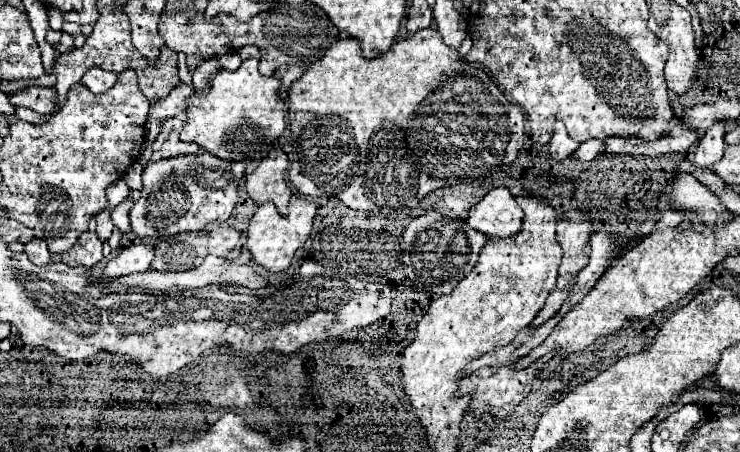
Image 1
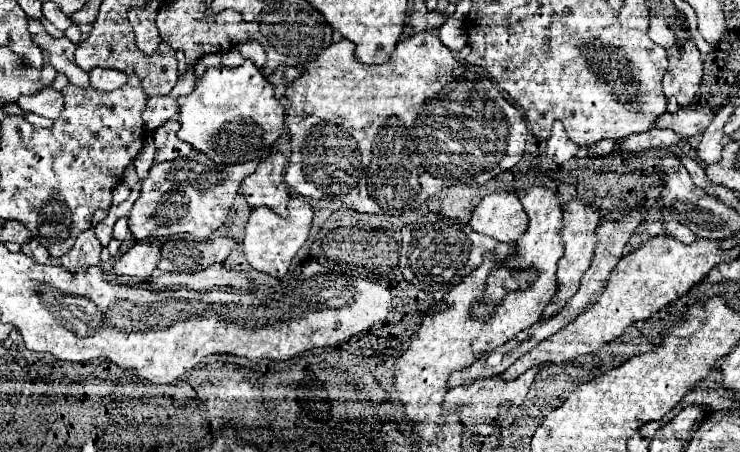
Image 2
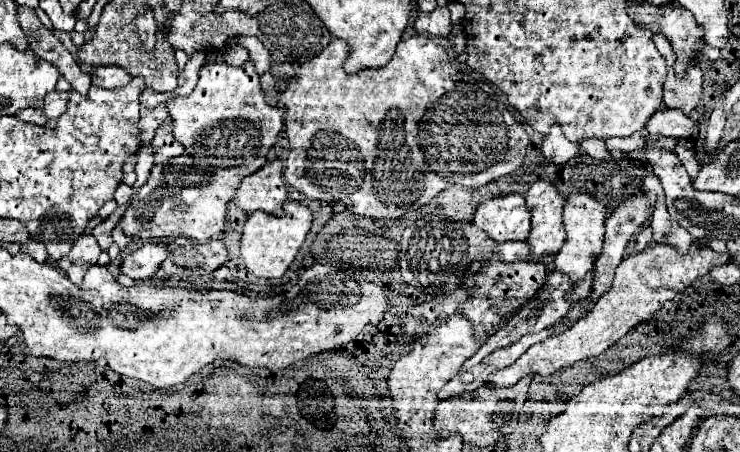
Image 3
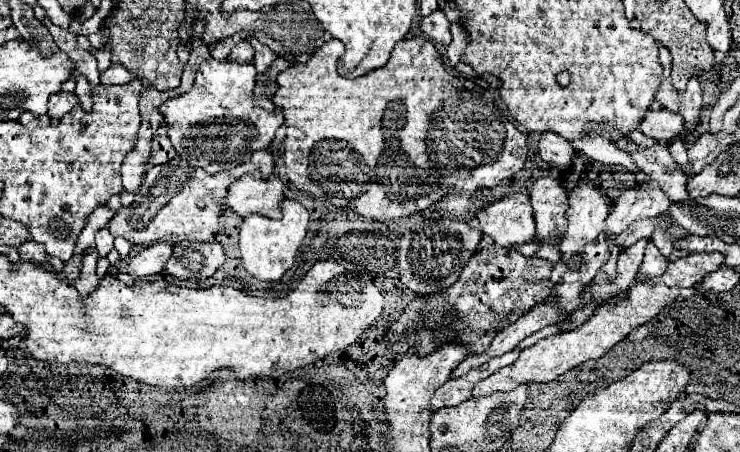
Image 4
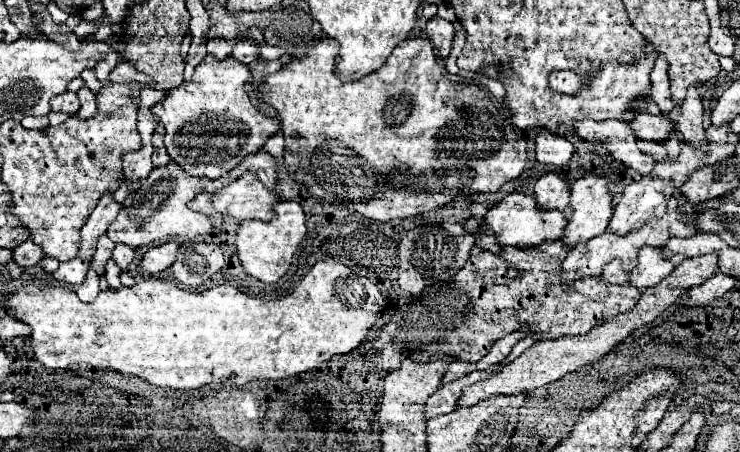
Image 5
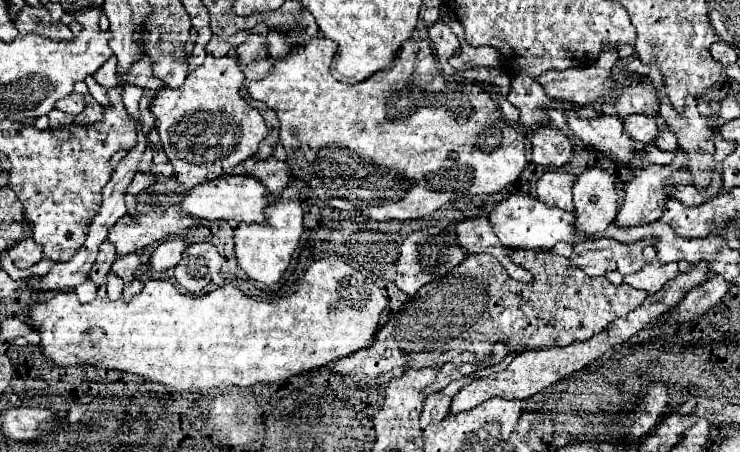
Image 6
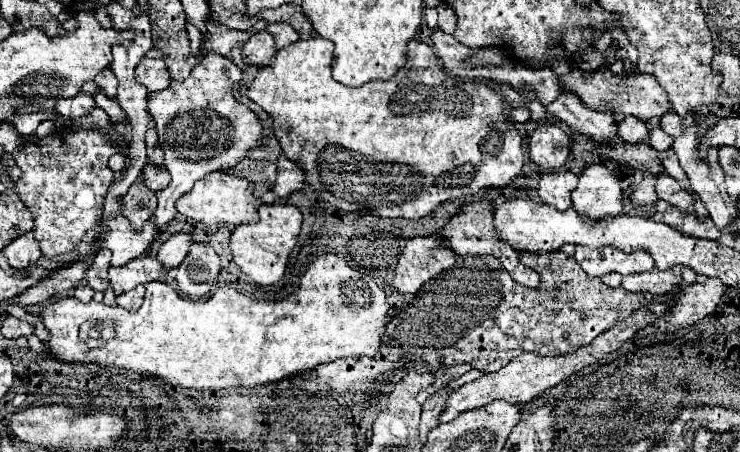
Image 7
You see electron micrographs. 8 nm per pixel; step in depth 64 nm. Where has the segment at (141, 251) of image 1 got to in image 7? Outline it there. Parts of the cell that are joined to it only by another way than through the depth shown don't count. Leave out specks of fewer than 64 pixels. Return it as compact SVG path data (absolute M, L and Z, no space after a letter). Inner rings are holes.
M176 232L172 234L158 250L156 258L166 266L166 268L178 268L182 264L182 260L186 258L190 246L192 246L194 238L190 232Z

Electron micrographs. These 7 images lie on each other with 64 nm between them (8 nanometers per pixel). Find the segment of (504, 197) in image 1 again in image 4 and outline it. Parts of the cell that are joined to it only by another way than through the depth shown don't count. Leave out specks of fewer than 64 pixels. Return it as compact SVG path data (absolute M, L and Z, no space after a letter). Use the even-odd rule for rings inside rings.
M526 194L506 196L476 214L480 232L488 234L498 246L526 244L536 238L536 222Z

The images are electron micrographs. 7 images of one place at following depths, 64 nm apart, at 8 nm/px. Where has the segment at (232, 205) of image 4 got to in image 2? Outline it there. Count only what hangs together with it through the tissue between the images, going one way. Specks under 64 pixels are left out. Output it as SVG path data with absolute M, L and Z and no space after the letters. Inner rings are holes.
M270 156L262 160L256 172L242 182L240 194L246 198L250 208L266 206L276 214L286 216L290 188L284 182L284 156Z

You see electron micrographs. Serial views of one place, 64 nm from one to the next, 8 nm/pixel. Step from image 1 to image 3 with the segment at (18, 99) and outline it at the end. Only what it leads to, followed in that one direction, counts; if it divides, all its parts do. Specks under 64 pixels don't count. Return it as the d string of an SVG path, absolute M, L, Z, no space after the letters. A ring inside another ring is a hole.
M50 92L46 98L44 98L44 108L42 112L48 116L48 118L58 118L66 112L68 108L68 92Z

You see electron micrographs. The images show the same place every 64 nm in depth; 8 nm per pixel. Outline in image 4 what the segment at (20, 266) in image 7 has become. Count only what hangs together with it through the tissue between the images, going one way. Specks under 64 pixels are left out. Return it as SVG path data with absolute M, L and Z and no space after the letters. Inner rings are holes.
M26 240L22 246L18 246L18 254L22 260L28 260L28 262L34 262L34 264L40 264L46 260L46 250L42 244L34 242L34 240Z

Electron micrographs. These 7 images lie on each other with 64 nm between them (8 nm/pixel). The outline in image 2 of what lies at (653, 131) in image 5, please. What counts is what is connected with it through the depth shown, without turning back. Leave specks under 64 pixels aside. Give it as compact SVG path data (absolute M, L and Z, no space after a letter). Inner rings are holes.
M704 106L680 108L678 112L664 112L664 116L656 120L654 128L668 128L682 138L690 138L690 136L702 134L708 128L712 116L714 116L714 110Z

